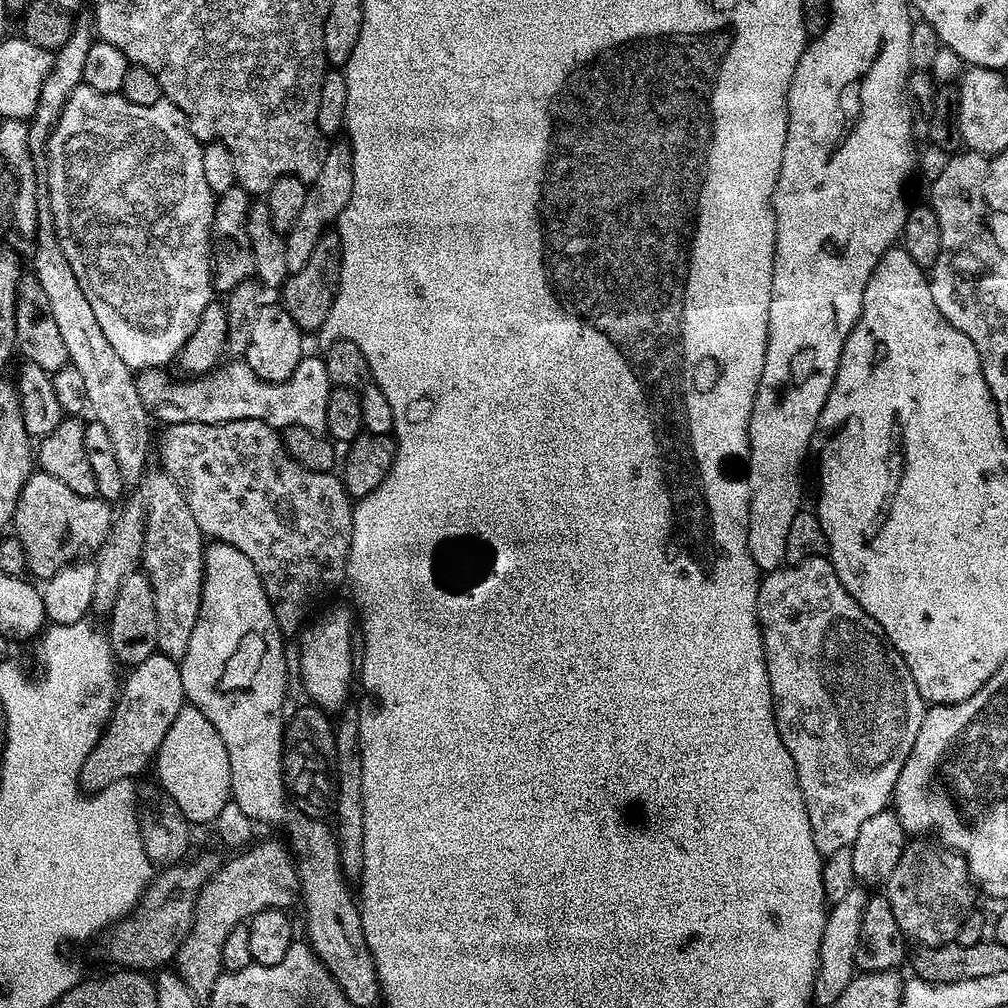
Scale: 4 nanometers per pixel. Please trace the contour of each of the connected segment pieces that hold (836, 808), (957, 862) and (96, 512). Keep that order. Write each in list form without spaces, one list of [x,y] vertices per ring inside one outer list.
[[[827,555],[812,556],[801,564],[788,564],[769,572],[760,581],[758,590],[758,618],[760,633],[764,639],[762,655],[766,662],[768,681],[770,682],[770,703],[774,706],[776,719],[776,735],[782,738],[784,751],[790,754],[792,770],[798,778],[798,786],[802,790],[802,798],[806,802],[806,814],[810,814],[810,830],[814,834],[814,846],[818,846],[821,857],[833,856],[838,850],[851,848],[858,838],[858,830],[874,814],[885,811],[892,799],[892,791],[896,788],[898,774],[902,774],[902,766],[906,766],[906,758],[910,758],[910,750],[914,750],[914,738],[918,738],[918,730],[922,726],[922,718],[926,711],[926,702],[922,694],[918,694],[918,686],[914,686],[914,678],[895,646],[886,638],[882,626],[854,602],[854,598],[842,586],[838,574],[834,570],[831,559]]]
[[[912,842],[905,847],[886,882],[886,895],[905,937],[911,943],[913,940],[913,945],[938,948],[955,941],[958,926],[977,907],[978,888],[963,856],[935,843],[924,843],[928,842]]]
[[[36,470],[29,476],[26,486],[22,486],[11,527],[16,528],[14,536],[24,551],[27,571],[32,571],[31,575],[43,582],[58,569],[95,553],[112,529],[113,519],[114,508],[109,501],[97,495],[74,494],[74,490],[58,482],[54,474]]]

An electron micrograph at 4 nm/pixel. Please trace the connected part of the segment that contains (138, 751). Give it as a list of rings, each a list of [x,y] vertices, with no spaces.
[[[158,650],[153,656],[146,658],[146,662],[131,665],[129,672],[132,673],[125,680],[123,677],[112,717],[80,771],[81,785],[89,793],[99,792],[119,780],[137,778],[147,768],[149,771],[166,732],[170,730],[178,712],[186,705],[180,664],[163,652]]]

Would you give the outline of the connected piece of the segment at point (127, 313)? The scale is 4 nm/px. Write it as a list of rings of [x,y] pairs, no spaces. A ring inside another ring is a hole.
[[[83,82],[72,91],[66,106],[62,106],[62,114],[52,128],[46,145],[46,161],[48,160],[46,202],[52,208],[56,237],[62,246],[62,254],[66,254],[66,262],[70,262],[70,270],[74,270],[74,278],[78,278],[78,286],[82,286],[82,294],[86,294],[86,302],[90,302],[90,310],[94,310],[94,318],[98,318],[98,326],[102,326],[102,334],[106,334],[106,342],[114,346],[118,358],[122,358],[122,362],[126,362],[126,366],[133,370],[163,369],[171,360],[173,363],[179,357],[182,346],[188,341],[190,334],[194,334],[196,327],[202,323],[204,313],[213,303],[212,219],[217,195],[212,192],[206,182],[203,152],[201,141],[196,140],[194,134],[190,134],[182,110],[175,108],[169,100],[162,98],[150,106],[138,106],[127,100],[120,92],[99,92]]]

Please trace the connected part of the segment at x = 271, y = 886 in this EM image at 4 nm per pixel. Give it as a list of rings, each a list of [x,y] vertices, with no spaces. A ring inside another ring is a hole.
[[[264,840],[261,844],[253,843],[243,850],[237,851],[233,860],[225,859],[219,870],[204,883],[204,889],[198,894],[198,902],[194,910],[194,918],[190,926],[190,934],[182,942],[182,946],[176,951],[174,971],[180,976],[182,982],[189,987],[197,997],[207,997],[212,991],[214,982],[220,976],[224,967],[222,962],[222,942],[226,942],[230,930],[234,926],[245,923],[251,916],[258,914],[267,908],[291,909],[291,904],[298,900],[300,892],[301,873],[296,872],[296,864],[292,856],[276,840]]]

